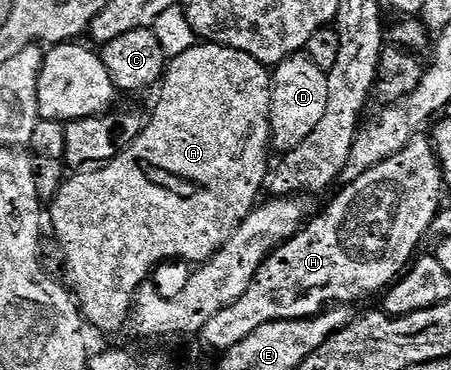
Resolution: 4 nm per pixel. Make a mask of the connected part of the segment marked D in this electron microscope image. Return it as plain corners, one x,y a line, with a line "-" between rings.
301,52
283,57
270,75
270,142
275,151
278,149
283,154
301,145
313,127
321,122
328,106
327,73
306,55

